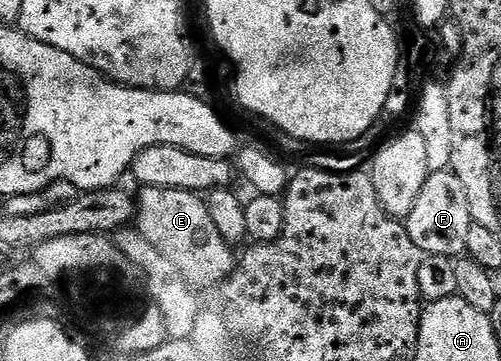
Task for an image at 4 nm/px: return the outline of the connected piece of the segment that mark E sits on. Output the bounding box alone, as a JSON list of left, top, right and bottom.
[135,186,234,292]

